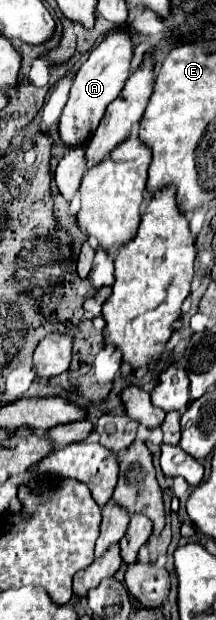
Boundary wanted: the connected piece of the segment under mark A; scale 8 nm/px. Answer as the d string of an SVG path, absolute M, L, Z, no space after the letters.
M112 29L108 33L108 37L98 47L92 49L90 57L82 63L82 67L78 69L78 73L74 77L68 103L64 105L64 111L60 117L58 135L66 147L78 147L78 145L88 143L88 139L92 137L92 131L96 131L100 119L104 117L106 107L120 95L120 91L128 79L132 55L134 55L134 51L132 51L130 37L122 29Z

